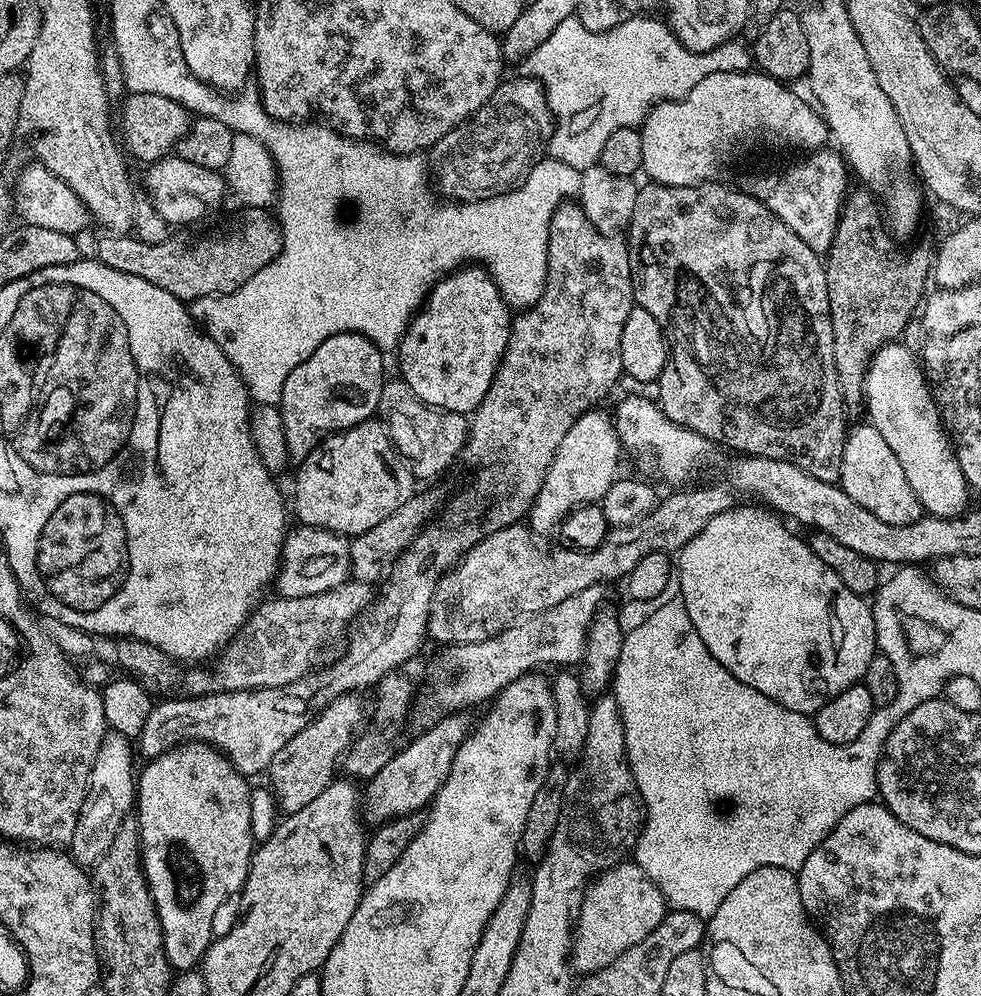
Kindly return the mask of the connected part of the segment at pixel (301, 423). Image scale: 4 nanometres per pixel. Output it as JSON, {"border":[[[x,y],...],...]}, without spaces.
{"border":[[[343,332],[334,334],[334,338],[326,338],[326,342],[322,342],[322,346],[302,362],[302,366],[294,366],[294,370],[290,370],[290,378],[286,378],[282,386],[278,407],[282,414],[282,430],[286,432],[288,455],[293,461],[304,460],[320,445],[320,441],[335,432],[344,432],[350,426],[358,426],[377,415],[386,379],[384,356],[382,349],[374,346],[370,338],[357,332]]]}

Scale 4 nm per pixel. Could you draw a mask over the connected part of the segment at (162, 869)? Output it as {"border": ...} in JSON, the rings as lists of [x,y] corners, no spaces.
{"border":[[[190,740],[183,744],[178,744],[176,747],[171,748],[169,752],[163,752],[161,756],[151,757],[145,764],[148,765],[144,769],[141,767],[138,772],[136,802],[134,805],[134,820],[136,816],[134,824],[140,833],[140,865],[144,867],[144,877],[152,895],[152,904],[158,914],[166,958],[173,969],[192,970],[204,959],[204,951],[208,949],[208,945],[214,939],[212,923],[215,922],[216,915],[220,912],[220,907],[232,895],[233,899],[243,889],[248,877],[248,867],[252,864],[252,853],[254,851],[254,841],[250,830],[250,798],[252,797],[250,784],[247,784],[249,781],[246,779],[245,773],[238,771],[221,749],[214,748],[211,744],[205,744],[198,740]]]}

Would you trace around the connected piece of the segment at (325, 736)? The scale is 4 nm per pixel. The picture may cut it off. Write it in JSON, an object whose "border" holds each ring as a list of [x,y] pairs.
{"border":[[[356,694],[334,698],[334,702],[327,704],[309,724],[294,734],[294,738],[290,738],[290,742],[286,742],[286,746],[282,746],[282,750],[278,750],[278,754],[274,754],[266,769],[266,777],[281,813],[302,810],[302,806],[314,802],[314,798],[318,798],[318,794],[322,794],[322,790],[326,790],[326,786],[337,779],[338,769],[348,748],[361,731],[360,723],[364,720],[364,714],[366,718],[366,704],[364,708],[360,698]]]}

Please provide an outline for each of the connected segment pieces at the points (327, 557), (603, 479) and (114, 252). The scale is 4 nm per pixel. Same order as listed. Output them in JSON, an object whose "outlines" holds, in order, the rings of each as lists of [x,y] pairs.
{"outlines":[[[[296,526],[291,529],[284,537],[284,550],[282,553],[282,563],[276,573],[276,578],[274,581],[275,587],[280,587],[278,590],[280,596],[285,596],[286,598],[306,598],[310,594],[322,594],[326,590],[334,590],[338,586],[349,583],[350,573],[352,571],[352,554],[350,551],[350,540],[349,537],[339,536],[336,532],[331,532],[325,528],[309,528],[307,526]]],[[[593,406],[587,412],[581,412],[570,430],[566,430],[566,438],[562,438],[550,462],[542,490],[538,490],[526,517],[527,527],[537,537],[544,538],[547,532],[555,533],[565,516],[575,508],[603,501],[606,490],[610,490],[610,486],[618,479],[616,467],[622,457],[620,439],[613,417],[600,410]]],[[[267,207],[243,209],[244,221],[229,232],[212,232],[209,236],[176,236],[169,235],[166,242],[142,242],[135,234],[108,234],[103,238],[104,249],[98,253],[100,263],[110,266],[110,270],[118,270],[122,274],[134,274],[134,278],[142,278],[146,282],[154,282],[154,286],[162,286],[162,290],[174,294],[174,298],[191,302],[207,296],[225,296],[250,282],[258,270],[270,266],[274,258],[282,250],[282,234],[280,221],[270,214]]]]}

